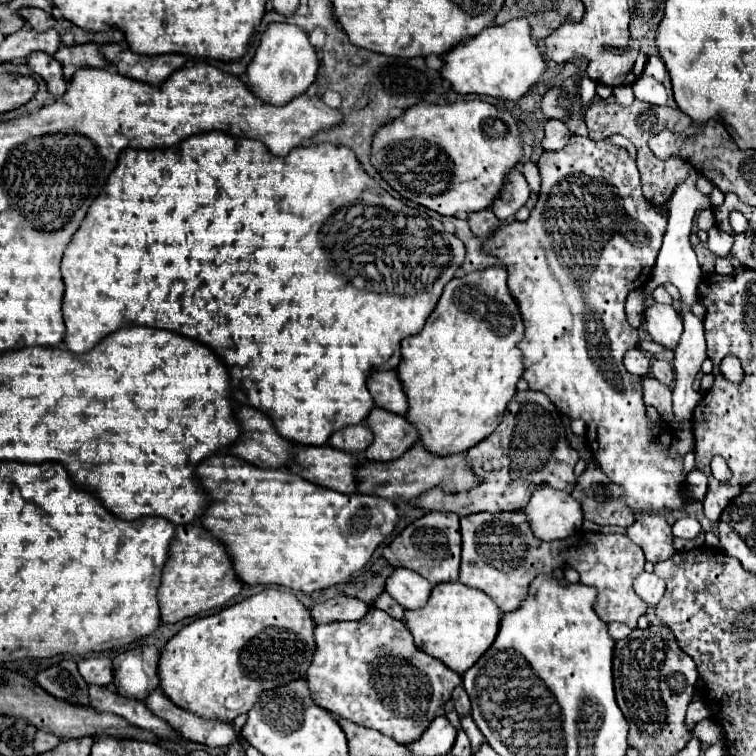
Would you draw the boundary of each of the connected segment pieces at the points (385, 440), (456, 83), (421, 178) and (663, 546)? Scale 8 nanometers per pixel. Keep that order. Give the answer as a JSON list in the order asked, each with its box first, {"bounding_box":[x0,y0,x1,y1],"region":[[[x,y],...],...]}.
[{"bounding_box":[364,407,418,461],"region":[[[374,407],[366,417],[366,425],[374,433],[372,445],[364,451],[370,461],[394,461],[418,441],[416,429],[402,417],[386,409]]]},{"bounding_box":[442,19,548,99],"region":[[[512,19],[504,25],[492,25],[468,39],[464,45],[456,45],[442,57],[442,79],[450,81],[456,93],[490,95],[498,99],[520,99],[548,69],[542,51],[530,37],[530,25],[526,19]]]},{"bounding_box":[370,99,522,215],"region":[[[474,99],[448,105],[416,103],[398,119],[382,125],[372,139],[370,163],[382,179],[404,199],[410,199],[438,215],[456,215],[460,211],[482,211],[498,197],[508,171],[522,159],[522,139],[518,125],[508,111],[498,111],[492,103]]]},{"bounding_box":[626,513,676,563],"region":[[[642,513],[636,517],[636,521],[626,529],[626,535],[642,547],[645,558],[652,563],[666,561],[676,553],[672,541],[672,525],[664,515],[654,513]]]}]

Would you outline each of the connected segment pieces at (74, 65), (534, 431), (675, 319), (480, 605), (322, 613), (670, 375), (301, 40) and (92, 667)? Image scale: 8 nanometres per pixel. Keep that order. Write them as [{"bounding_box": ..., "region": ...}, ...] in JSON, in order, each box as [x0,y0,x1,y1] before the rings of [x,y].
[{"bounding_box":[54,43,116,81],"region":[[[86,43],[86,45],[60,45],[58,51],[54,53],[54,59],[58,63],[62,63],[62,71],[64,71],[64,79],[70,81],[70,77],[84,67],[92,67],[92,69],[106,69],[106,71],[116,71],[116,67],[112,63],[108,63],[100,51],[98,45],[94,43]]]},{"bounding_box":[414,391,578,517],"region":[[[538,391],[516,393],[508,403],[502,423],[496,431],[466,451],[468,465],[480,479],[480,485],[464,493],[444,493],[442,489],[430,489],[422,493],[414,505],[430,511],[450,511],[460,517],[472,513],[498,513],[498,511],[520,511],[540,485],[550,485],[560,491],[572,491],[576,487],[574,465],[578,453],[566,439],[566,429],[552,401]]]},{"bounding_box":[644,305,682,349],"region":[[[650,305],[644,311],[644,323],[654,341],[662,343],[666,349],[676,349],[682,335],[682,317],[672,305]]]},{"bounding_box":[404,581,502,675],"region":[[[452,581],[438,583],[430,593],[428,605],[416,611],[406,611],[404,623],[412,633],[418,649],[440,659],[454,673],[462,675],[482,657],[482,653],[496,639],[500,617],[502,611],[494,605],[494,601],[486,593],[466,587],[460,581]]]},{"bounding_box":[310,595,368,625],"region":[[[338,595],[330,601],[316,603],[310,609],[310,617],[316,625],[320,623],[334,623],[334,621],[358,621],[368,613],[368,605],[360,599]]]},{"bounding_box":[652,359,674,387],"region":[[[656,359],[656,361],[652,363],[652,375],[654,375],[654,379],[658,379],[658,381],[660,381],[662,385],[666,385],[666,387],[672,387],[672,383],[674,383],[674,369],[672,369],[672,365],[666,363],[666,361]]]},{"bounding_box":[246,23,320,105],"region":[[[270,23],[262,33],[260,47],[256,49],[246,69],[248,87],[264,103],[284,105],[286,101],[292,101],[294,97],[306,93],[306,89],[316,81],[318,67],[320,63],[316,49],[310,45],[308,35],[300,27],[288,23]]]},{"bounding_box":[78,657,114,685],"region":[[[90,657],[78,663],[82,677],[90,685],[110,685],[114,681],[114,665],[110,657]]]}]

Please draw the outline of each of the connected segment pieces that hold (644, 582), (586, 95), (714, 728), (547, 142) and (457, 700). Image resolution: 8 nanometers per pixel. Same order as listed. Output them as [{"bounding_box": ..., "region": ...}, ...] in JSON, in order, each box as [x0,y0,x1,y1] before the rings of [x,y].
[{"bounding_box":[634,573,664,607],"region":[[[640,573],[634,581],[634,591],[650,607],[656,607],[664,595],[664,581],[654,573]]]},{"bounding_box":[580,77,596,107],"region":[[[582,77],[580,81],[580,97],[582,97],[582,107],[588,106],[596,95],[596,81],[590,77]]]},{"bounding_box":[692,719,722,745],"region":[[[702,719],[700,723],[696,723],[692,735],[698,737],[704,745],[712,745],[712,743],[722,741],[722,729],[712,719]]]},{"bounding_box":[542,121,572,151],"region":[[[546,121],[544,133],[546,133],[544,141],[542,141],[544,151],[558,151],[558,149],[562,149],[568,143],[568,139],[572,137],[572,133],[568,131],[568,127],[562,121]]]},{"bounding_box":[452,687,470,715],"region":[[[462,687],[454,689],[452,699],[454,699],[454,709],[458,711],[458,715],[470,713],[470,699],[468,699],[468,695],[466,695],[466,691]]]}]

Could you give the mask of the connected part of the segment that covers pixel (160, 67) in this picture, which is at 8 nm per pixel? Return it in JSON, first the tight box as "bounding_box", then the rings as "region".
{"bounding_box":[112,49,184,85],"region":[[[130,49],[122,51],[112,63],[118,67],[120,75],[130,79],[138,79],[150,85],[160,85],[170,77],[176,69],[184,65],[184,55],[138,55]]]}

